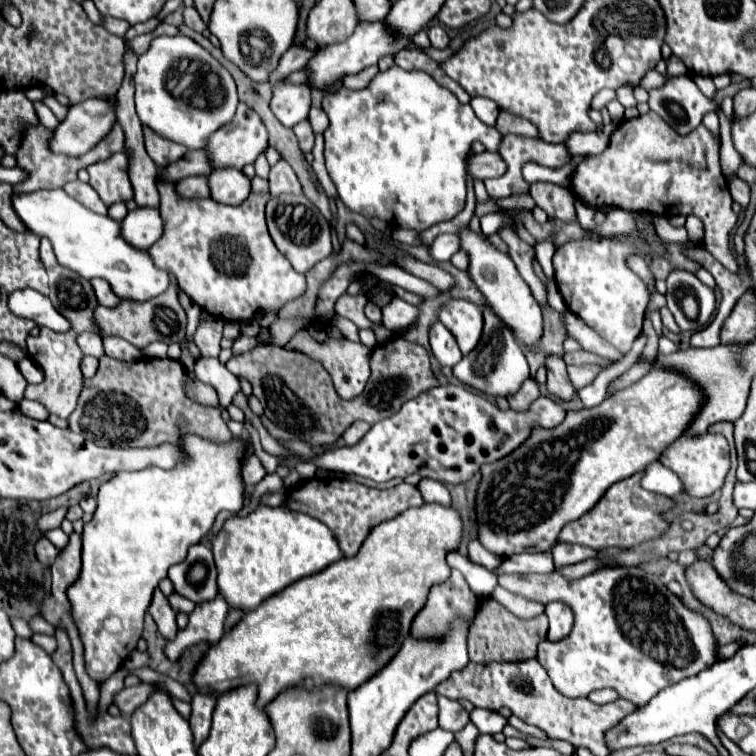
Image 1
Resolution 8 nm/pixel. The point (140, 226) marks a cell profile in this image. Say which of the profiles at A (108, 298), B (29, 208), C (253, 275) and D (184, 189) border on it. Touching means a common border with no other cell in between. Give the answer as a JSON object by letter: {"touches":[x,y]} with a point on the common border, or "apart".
{"A":"apart","B":{"touches":[130,243]},"C":{"touches":[163,228]},"D":"apart"}

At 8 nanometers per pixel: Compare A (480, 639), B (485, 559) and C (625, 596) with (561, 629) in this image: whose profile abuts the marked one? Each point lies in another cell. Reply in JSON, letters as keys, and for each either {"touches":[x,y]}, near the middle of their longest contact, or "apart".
{"A":{"touches":[548,624]},"B":"apart","C":{"touches":[573,619]}}

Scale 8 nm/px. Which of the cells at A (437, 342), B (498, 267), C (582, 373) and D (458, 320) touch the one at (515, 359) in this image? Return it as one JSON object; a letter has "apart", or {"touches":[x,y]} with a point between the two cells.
{"A":{"touches":[458,361]},"B":{"touches":[503,323]},"C":"apart","D":{"touches":[481,331]}}

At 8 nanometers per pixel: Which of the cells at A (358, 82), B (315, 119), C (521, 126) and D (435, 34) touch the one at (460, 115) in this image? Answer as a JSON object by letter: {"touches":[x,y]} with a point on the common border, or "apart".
{"A":{"touches":[361,88]},"B":{"touches":[327,117]},"C":{"touches":[498,131]},"D":"apart"}

